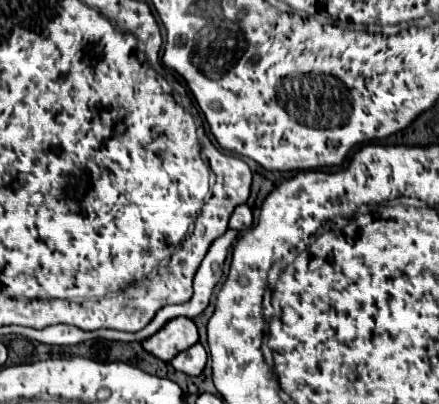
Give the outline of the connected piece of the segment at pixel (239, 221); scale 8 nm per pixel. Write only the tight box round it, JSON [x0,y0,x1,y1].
[230,204,252,232]

